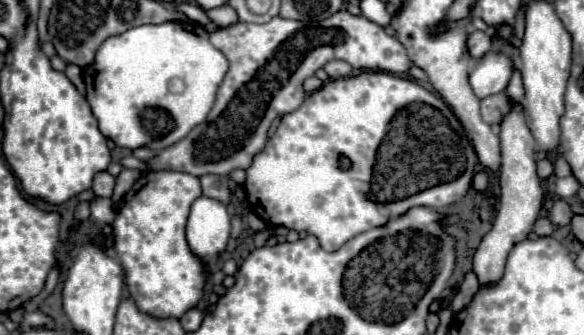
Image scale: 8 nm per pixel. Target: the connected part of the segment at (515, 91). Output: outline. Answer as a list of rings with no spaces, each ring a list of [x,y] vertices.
[[[514,71],[514,77],[510,79],[510,85],[508,85],[506,93],[510,93],[510,97],[514,97],[514,101],[518,101],[518,105],[522,103],[522,99],[524,99],[524,87],[522,87],[522,79],[520,79],[518,71]]]

